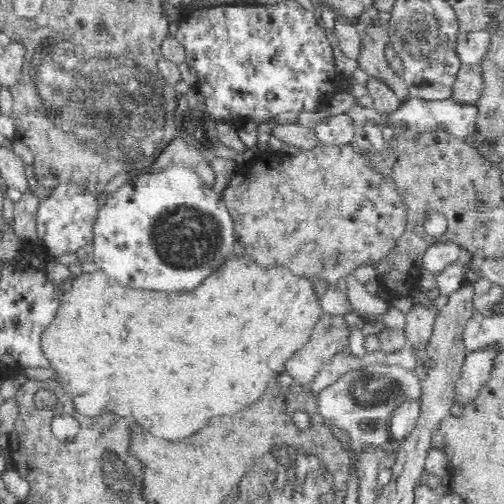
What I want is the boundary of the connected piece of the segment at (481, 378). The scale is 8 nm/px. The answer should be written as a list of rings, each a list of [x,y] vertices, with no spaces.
[[[490,347],[467,354],[455,386],[453,402],[458,402],[463,409],[474,402],[484,384],[490,380],[496,354],[495,348]]]

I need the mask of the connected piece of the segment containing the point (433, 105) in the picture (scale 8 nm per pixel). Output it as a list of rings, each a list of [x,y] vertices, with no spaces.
[[[409,95],[406,100],[402,100],[398,104],[396,110],[390,115],[386,116],[384,122],[379,122],[380,126],[394,126],[396,124],[408,124],[408,129],[416,131],[427,131],[427,130],[445,130],[450,132],[456,137],[472,136],[476,130],[476,111],[475,104],[461,105],[454,99],[444,100],[424,100],[416,96]]]

